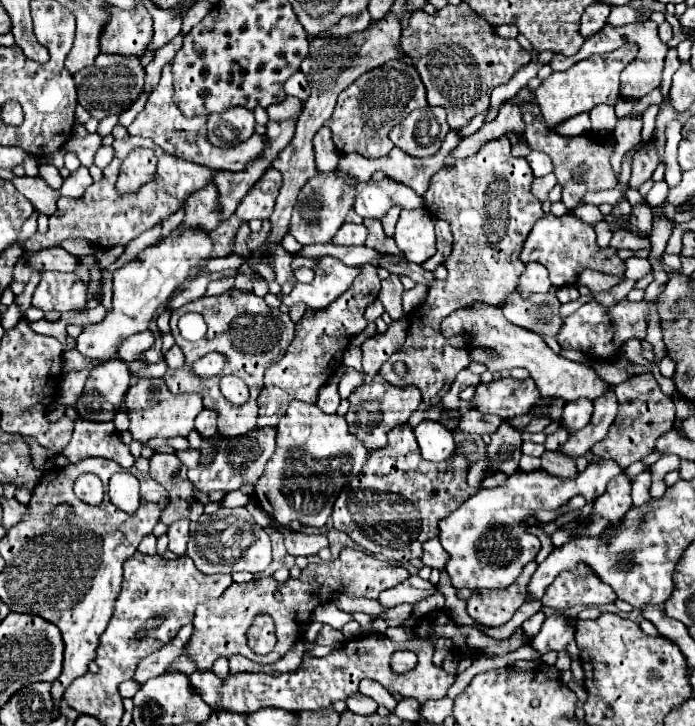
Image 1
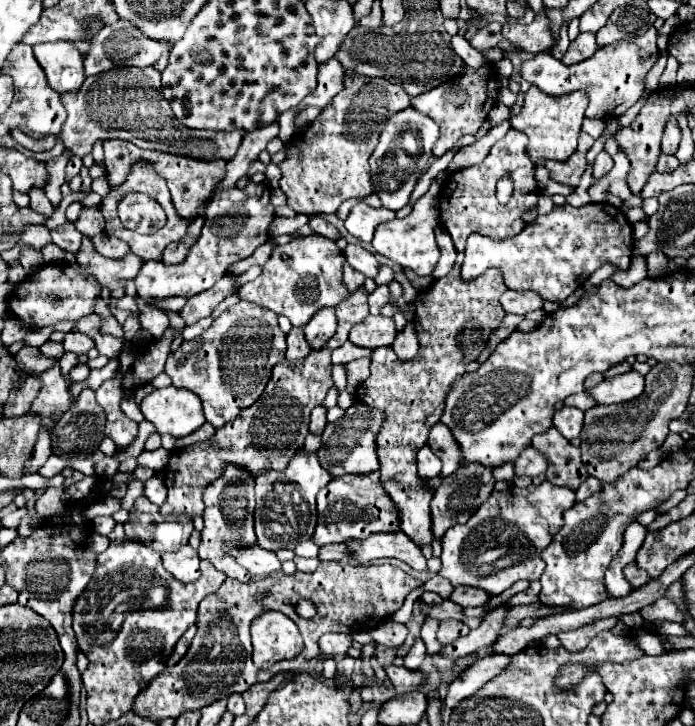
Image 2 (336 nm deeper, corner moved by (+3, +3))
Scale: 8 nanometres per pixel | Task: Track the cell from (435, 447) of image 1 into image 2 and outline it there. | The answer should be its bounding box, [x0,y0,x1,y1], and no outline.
[417,446,441,478]

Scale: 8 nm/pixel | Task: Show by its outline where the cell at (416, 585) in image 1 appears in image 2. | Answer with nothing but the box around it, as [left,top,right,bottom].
[449,586,489,608]

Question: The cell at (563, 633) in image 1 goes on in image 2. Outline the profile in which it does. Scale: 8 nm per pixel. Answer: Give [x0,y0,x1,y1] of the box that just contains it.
[445,654,511,708]

